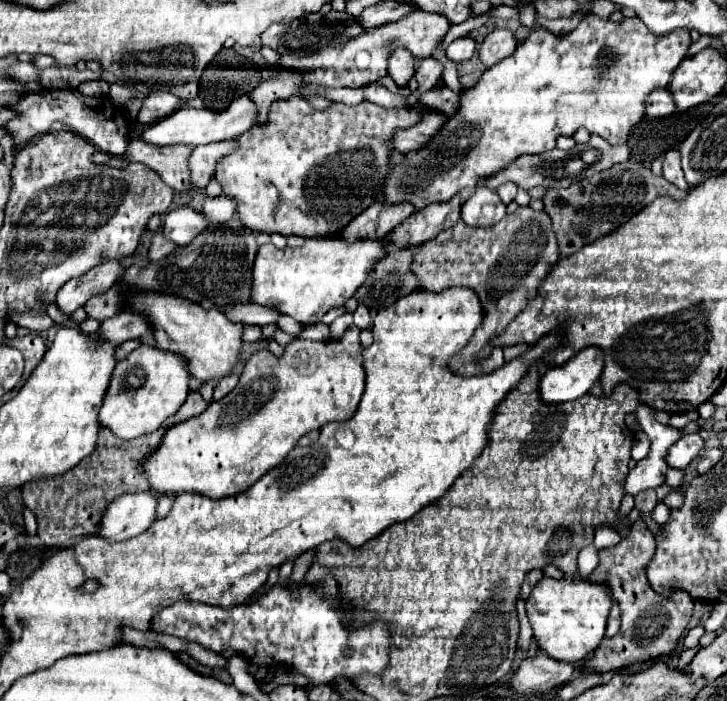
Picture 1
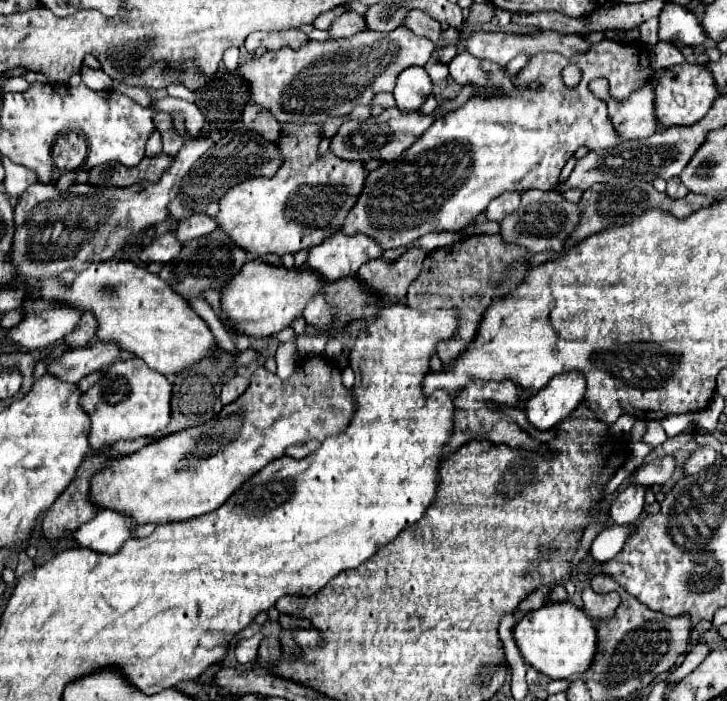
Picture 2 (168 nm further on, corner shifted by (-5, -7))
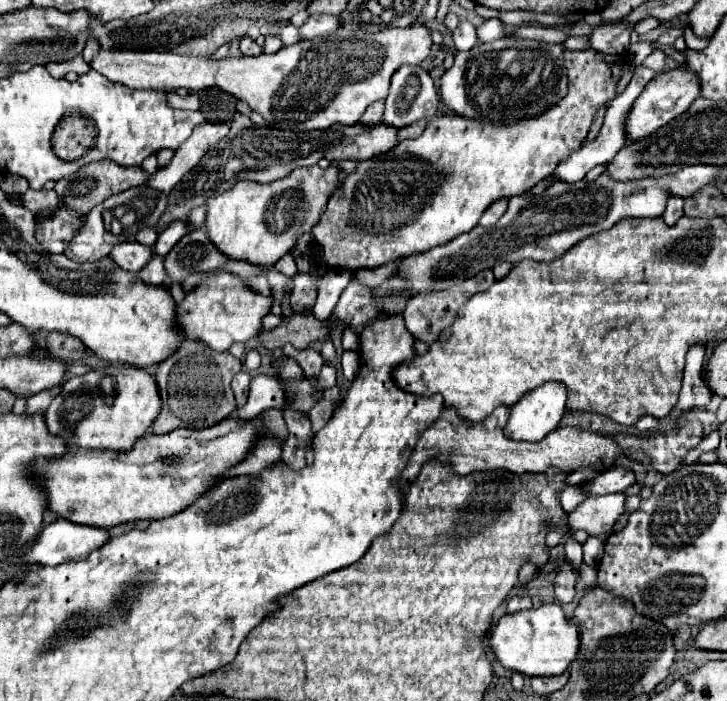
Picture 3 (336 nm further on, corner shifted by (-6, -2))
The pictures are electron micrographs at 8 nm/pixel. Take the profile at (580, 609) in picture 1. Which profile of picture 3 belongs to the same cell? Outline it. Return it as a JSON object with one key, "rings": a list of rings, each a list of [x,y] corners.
{"rings":[[[542,604],[540,608],[502,616],[488,634],[488,646],[508,670],[518,670],[526,676],[558,676],[576,660],[580,632],[578,626],[570,626],[560,604]]]}

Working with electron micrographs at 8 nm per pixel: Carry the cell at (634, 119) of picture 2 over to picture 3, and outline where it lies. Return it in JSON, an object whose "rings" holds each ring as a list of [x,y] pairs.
{"rings":[[[638,64],[636,66],[636,70],[634,70],[634,76],[632,76],[632,80],[630,80],[630,84],[626,86],[626,90],[622,92],[622,94],[618,94],[610,104],[608,104],[608,108],[606,108],[606,116],[604,116],[604,124],[602,124],[602,130],[600,130],[600,134],[598,134],[598,138],[594,140],[594,142],[590,142],[590,144],[586,144],[586,146],[582,146],[582,148],[578,148],[572,156],[568,156],[568,160],[564,160],[564,164],[560,164],[560,168],[556,168],[556,172],[552,174],[556,180],[568,180],[568,182],[578,182],[578,180],[582,180],[584,176],[586,176],[586,172],[590,170],[590,168],[594,168],[594,166],[598,166],[598,164],[606,164],[606,162],[610,162],[612,160],[612,156],[616,156],[616,152],[624,146],[624,134],[626,134],[626,118],[628,118],[628,114],[630,114],[630,110],[632,110],[632,104],[634,104],[634,100],[642,94],[642,90],[646,88],[646,84],[654,78],[656,74],[650,70],[650,68],[646,68],[644,64]]]}

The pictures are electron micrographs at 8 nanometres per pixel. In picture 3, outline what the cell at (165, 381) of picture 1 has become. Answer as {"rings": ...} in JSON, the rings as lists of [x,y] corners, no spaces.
{"rings":[[[108,364],[102,366],[100,370],[90,370],[84,376],[66,380],[62,394],[58,394],[52,400],[50,408],[46,410],[46,424],[48,428],[52,428],[52,432],[62,436],[70,448],[80,446],[88,450],[128,450],[158,418],[162,410],[160,404],[162,400],[160,400],[160,390],[154,374],[130,364],[120,364],[120,366]]]}

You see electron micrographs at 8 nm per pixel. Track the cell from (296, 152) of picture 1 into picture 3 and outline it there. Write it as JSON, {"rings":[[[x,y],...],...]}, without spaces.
{"rings":[[[330,162],[326,170],[320,166],[296,168],[286,178],[276,182],[238,182],[224,194],[208,200],[206,226],[210,240],[234,260],[248,260],[252,264],[272,266],[278,258],[288,254],[302,234],[310,234],[326,210],[328,200],[342,186],[344,174],[338,162]]]}

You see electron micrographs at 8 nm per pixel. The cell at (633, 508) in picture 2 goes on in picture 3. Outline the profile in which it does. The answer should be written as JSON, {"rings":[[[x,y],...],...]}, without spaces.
{"rings":[[[606,494],[590,496],[574,512],[570,512],[568,522],[574,530],[584,530],[590,536],[606,540],[614,532],[616,520],[624,514],[626,494]]]}

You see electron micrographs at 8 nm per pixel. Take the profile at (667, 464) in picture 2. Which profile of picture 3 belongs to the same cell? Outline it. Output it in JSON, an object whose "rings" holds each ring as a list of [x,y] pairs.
{"rings":[[[610,468],[596,476],[594,480],[584,484],[584,490],[588,494],[614,494],[614,492],[624,492],[628,486],[636,482],[636,474],[628,468]]]}

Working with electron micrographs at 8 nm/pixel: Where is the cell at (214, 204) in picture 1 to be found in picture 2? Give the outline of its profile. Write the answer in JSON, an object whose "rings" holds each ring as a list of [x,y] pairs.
{"rings":[[[197,213],[197,215],[191,215],[189,219],[177,223],[175,237],[185,245],[187,241],[203,237],[203,235],[215,231],[215,229],[217,229],[217,223],[215,223],[213,217],[209,217],[205,213]]]}

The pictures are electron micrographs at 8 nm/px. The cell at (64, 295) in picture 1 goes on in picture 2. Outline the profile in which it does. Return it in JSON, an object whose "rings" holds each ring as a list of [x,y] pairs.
{"rings":[[[55,307],[41,313],[31,313],[21,319],[19,325],[11,327],[5,335],[5,341],[19,345],[27,351],[45,349],[53,343],[63,341],[69,335],[83,313],[73,307]]]}

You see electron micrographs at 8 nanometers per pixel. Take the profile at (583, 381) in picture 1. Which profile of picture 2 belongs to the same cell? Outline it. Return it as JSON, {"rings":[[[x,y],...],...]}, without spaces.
{"rings":[[[563,373],[553,377],[537,395],[525,403],[525,417],[537,431],[549,431],[567,419],[581,403],[585,393],[585,377],[579,373]]]}

